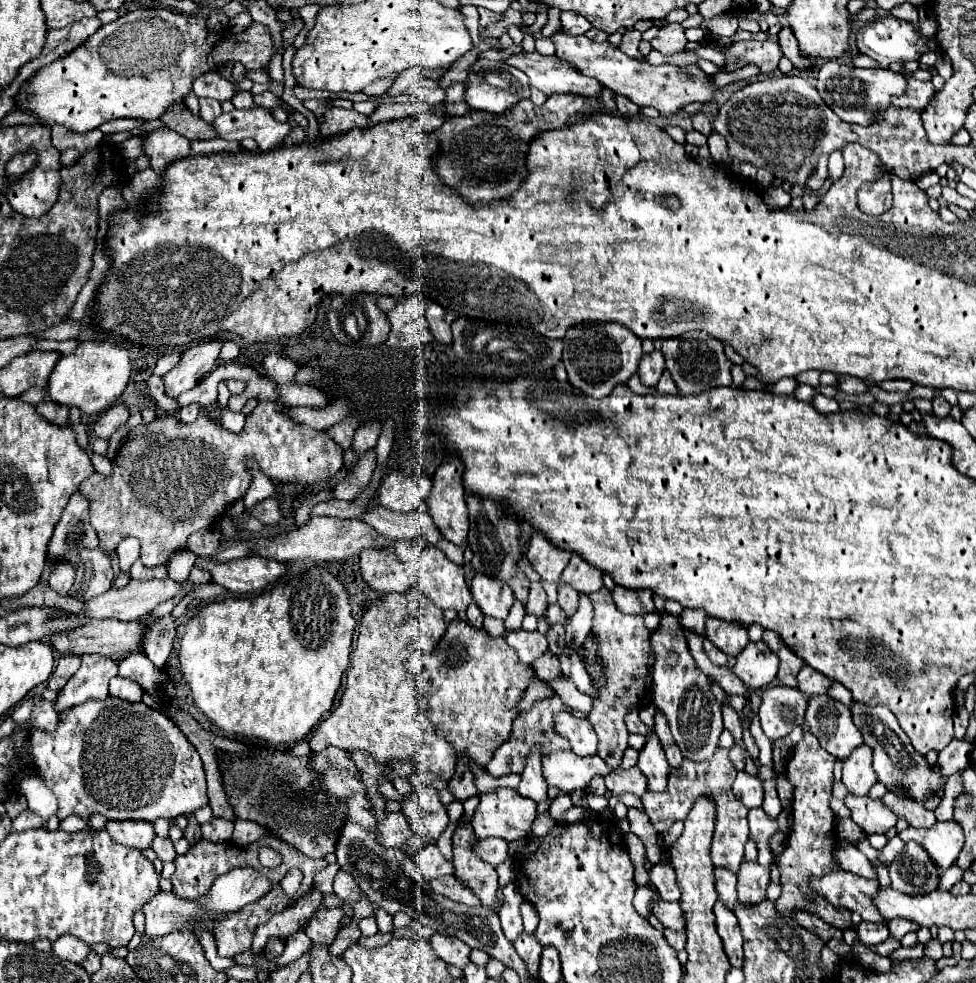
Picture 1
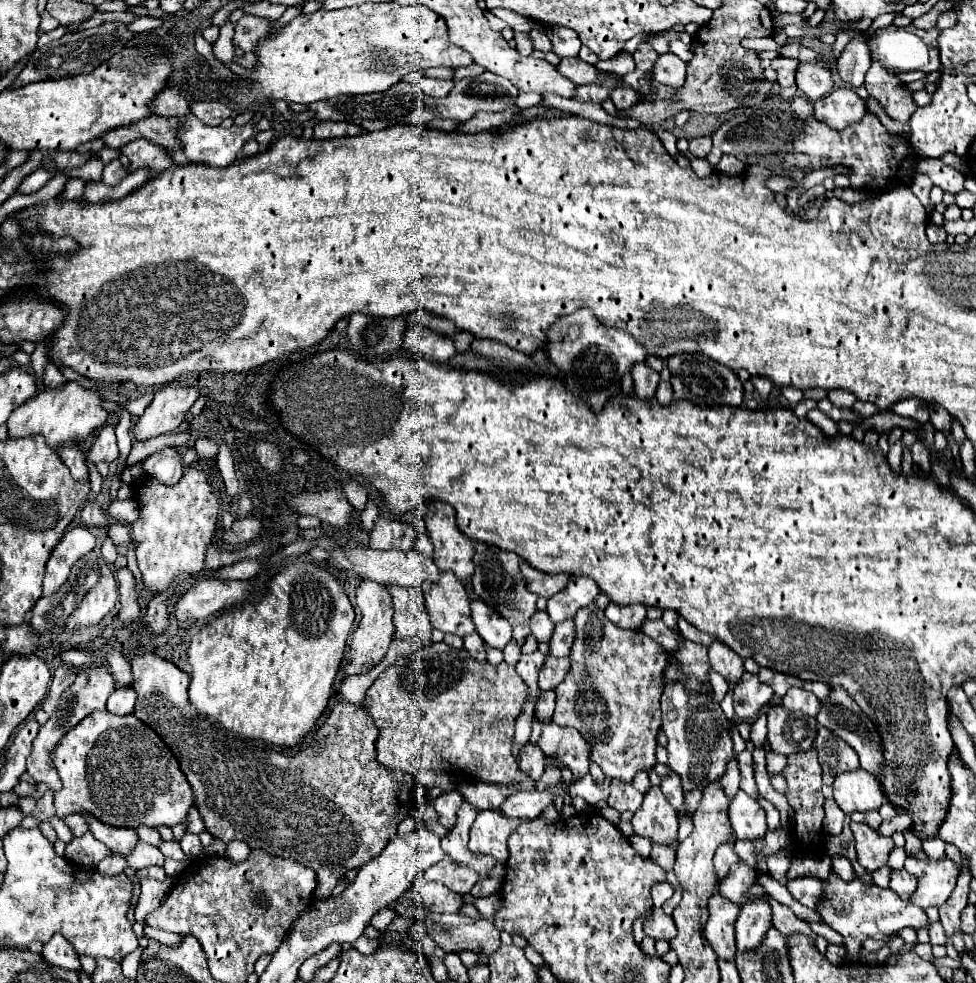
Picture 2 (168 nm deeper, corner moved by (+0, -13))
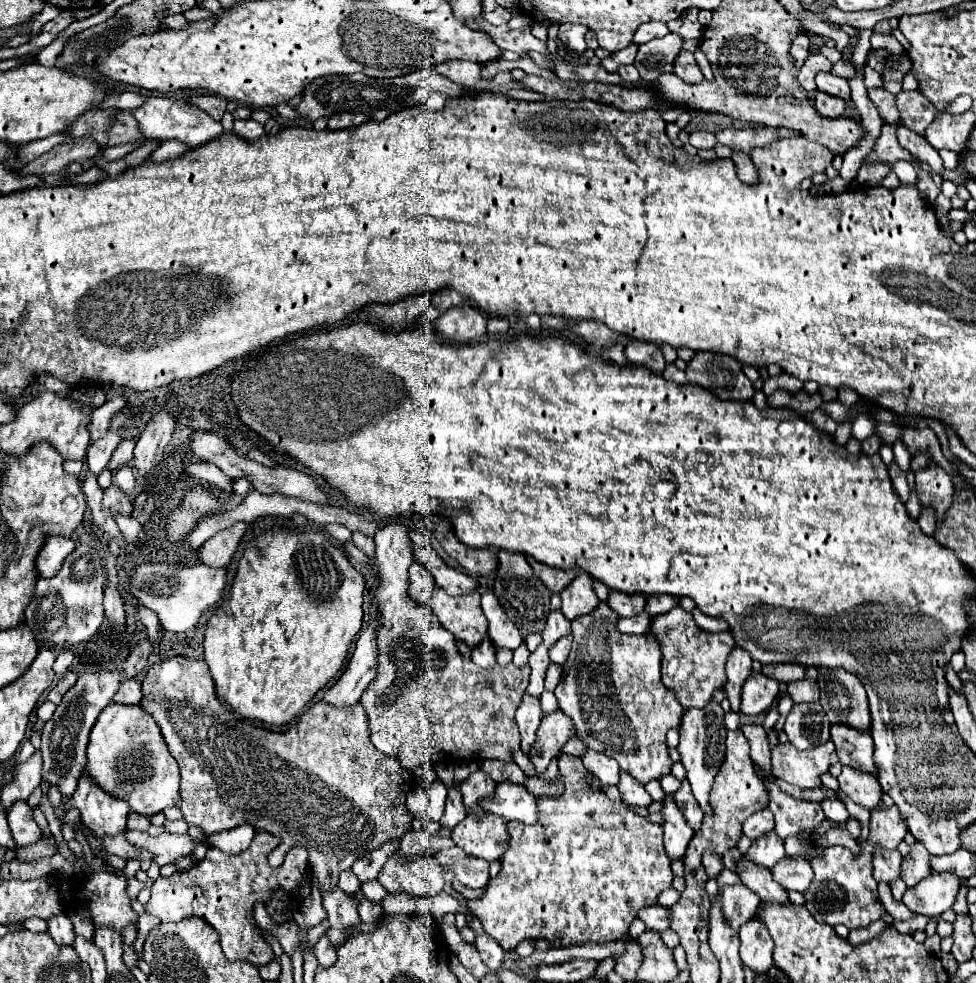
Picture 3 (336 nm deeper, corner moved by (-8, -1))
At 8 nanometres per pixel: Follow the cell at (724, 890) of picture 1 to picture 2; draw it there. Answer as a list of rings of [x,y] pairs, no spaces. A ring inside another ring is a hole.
[[[736,863],[730,869],[730,875],[720,883],[720,895],[734,901],[742,903],[744,893],[756,883],[760,871],[756,867],[750,867],[746,863]]]

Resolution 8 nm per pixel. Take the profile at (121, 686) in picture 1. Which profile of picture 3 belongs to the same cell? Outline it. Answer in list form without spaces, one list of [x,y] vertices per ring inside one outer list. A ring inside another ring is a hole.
[[[138,679],[122,681],[114,695],[114,703],[124,703],[124,705],[138,705],[140,699],[142,699],[142,689]]]

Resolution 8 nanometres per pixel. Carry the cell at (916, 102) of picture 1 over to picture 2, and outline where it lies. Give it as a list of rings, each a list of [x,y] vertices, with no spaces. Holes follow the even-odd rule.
[[[872,61],[866,73],[866,91],[872,99],[880,103],[880,107],[894,119],[908,123],[912,113],[918,109],[910,97],[910,91],[900,85],[900,81],[878,61]]]

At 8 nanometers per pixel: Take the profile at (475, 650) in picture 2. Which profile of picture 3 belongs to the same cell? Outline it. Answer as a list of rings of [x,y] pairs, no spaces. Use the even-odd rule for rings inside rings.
[[[484,637],[484,641],[480,645],[476,645],[476,649],[472,649],[472,661],[484,669],[494,667],[496,665],[496,655],[494,655],[494,645],[492,641],[488,641]]]

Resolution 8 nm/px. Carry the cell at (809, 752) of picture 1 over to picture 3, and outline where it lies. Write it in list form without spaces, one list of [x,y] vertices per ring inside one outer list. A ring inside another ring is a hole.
[[[832,741],[808,751],[798,751],[790,743],[786,745],[778,743],[772,749],[772,775],[800,789],[822,787],[820,775],[828,771],[832,753],[834,753]]]

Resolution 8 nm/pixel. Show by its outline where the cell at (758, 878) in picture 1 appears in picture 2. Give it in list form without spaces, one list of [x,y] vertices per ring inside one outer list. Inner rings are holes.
[[[764,899],[748,901],[738,915],[736,921],[736,949],[738,951],[754,951],[764,941],[770,923],[768,905],[764,905]]]

